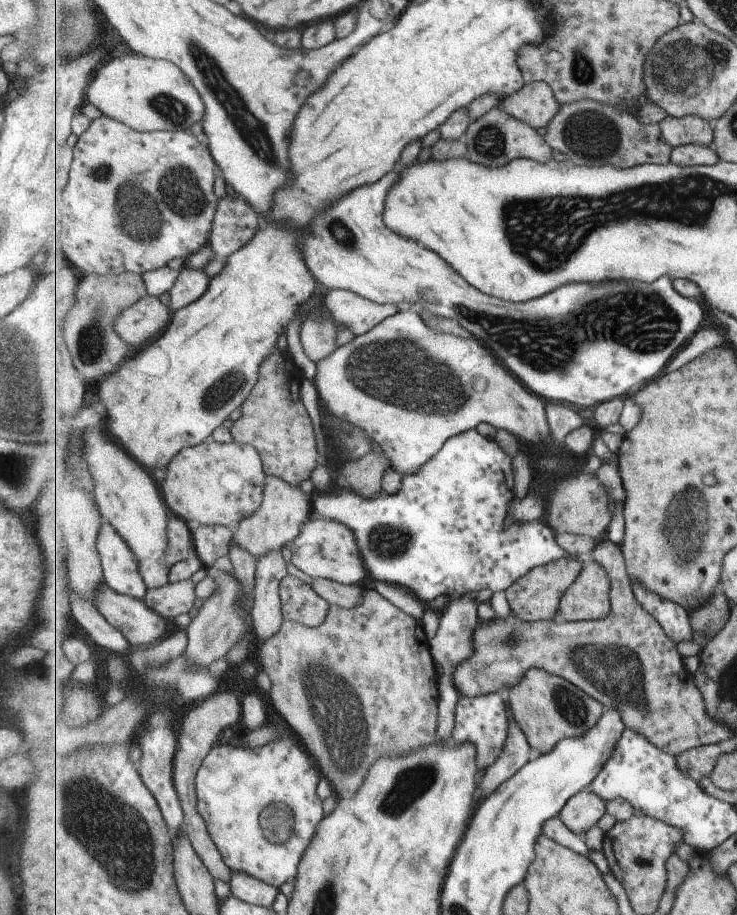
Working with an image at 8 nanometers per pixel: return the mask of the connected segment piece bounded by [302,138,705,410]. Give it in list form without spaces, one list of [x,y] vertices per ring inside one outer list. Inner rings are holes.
[[[420,138],[407,144],[395,170],[379,182],[358,188],[339,199],[329,210],[318,213],[310,230],[302,237],[302,249],[312,275],[329,290],[349,289],[382,305],[401,304],[405,300],[422,312],[459,321],[528,389],[547,401],[592,410],[601,402],[624,399],[633,386],[646,386],[662,376],[663,368],[701,329],[705,322],[703,306],[677,292],[669,278],[661,278],[653,284],[625,280],[609,284],[567,284],[541,300],[524,303],[512,303],[477,290],[440,254],[399,236],[385,224],[389,189],[400,179],[404,168],[417,161],[421,144]]]

